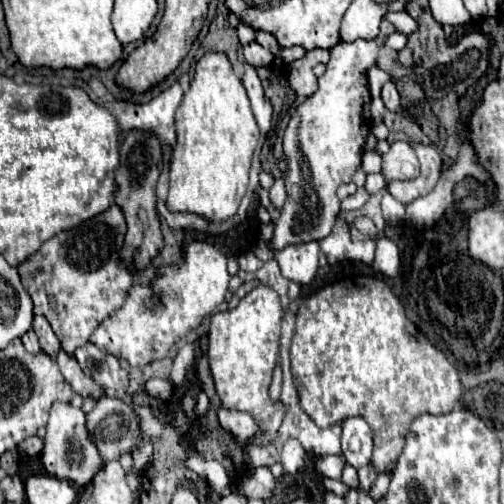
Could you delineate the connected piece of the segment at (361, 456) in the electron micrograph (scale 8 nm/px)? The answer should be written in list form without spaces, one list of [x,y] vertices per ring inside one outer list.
[[[357,416],[357,418],[347,418],[343,422],[341,450],[343,450],[345,460],[353,468],[361,468],[371,462],[371,448],[373,448],[371,436],[373,432],[363,418]]]

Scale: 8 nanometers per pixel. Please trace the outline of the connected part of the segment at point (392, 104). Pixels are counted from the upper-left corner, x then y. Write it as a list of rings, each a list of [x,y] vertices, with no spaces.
[[[387,82],[387,84],[383,86],[381,98],[383,98],[385,106],[387,106],[391,112],[395,112],[395,110],[399,108],[399,92],[397,92],[397,88],[395,88],[393,82]]]

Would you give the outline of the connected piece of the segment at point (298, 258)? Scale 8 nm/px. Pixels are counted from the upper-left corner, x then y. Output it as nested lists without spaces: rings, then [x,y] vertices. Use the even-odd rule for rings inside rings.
[[[305,242],[287,246],[275,254],[281,274],[297,284],[309,284],[317,272],[319,260],[319,242]]]

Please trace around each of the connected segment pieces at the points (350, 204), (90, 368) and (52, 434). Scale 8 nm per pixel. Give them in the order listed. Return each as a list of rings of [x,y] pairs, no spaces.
[[[357,188],[357,192],[353,194],[353,196],[349,196],[349,198],[345,198],[343,202],[341,202],[341,210],[345,212],[345,210],[359,210],[359,208],[363,208],[363,204],[369,200],[369,192],[365,190],[365,188]]]
[[[91,342],[77,348],[73,356],[77,358],[81,370],[103,386],[107,396],[111,396],[111,398],[125,396],[129,380],[127,380],[127,372],[121,368],[121,364],[115,356],[99,350]]]
[[[55,402],[51,406],[45,448],[43,448],[41,456],[43,456],[43,466],[51,476],[77,482],[77,486],[89,484],[91,478],[97,474],[97,470],[105,464],[99,456],[97,448],[91,444],[91,440],[87,436],[85,414],[81,412],[81,408],[73,408],[71,404],[65,404],[65,402]]]

